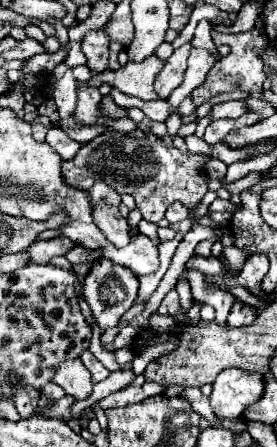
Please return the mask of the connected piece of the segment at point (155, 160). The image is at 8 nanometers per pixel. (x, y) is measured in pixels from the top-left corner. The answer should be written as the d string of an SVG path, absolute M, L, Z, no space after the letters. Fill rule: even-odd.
M112 130L84 144L72 160L64 160L62 178L68 186L80 188L84 192L88 192L96 180L104 178L104 182L110 188L114 188L118 194L132 194L144 220L160 222L164 218L166 208L174 200L182 202L188 210L194 210L202 202L202 196L208 192L208 174L204 166L210 160L212 156L208 154L194 154L190 150L182 152L174 146L168 148L164 140L154 134L150 134L150 140L148 138L140 140L130 134L120 134ZM110 144L128 144L128 154L122 150L116 150ZM154 180L166 180L166 182L154 182ZM138 184L144 184L144 186L138 186Z

